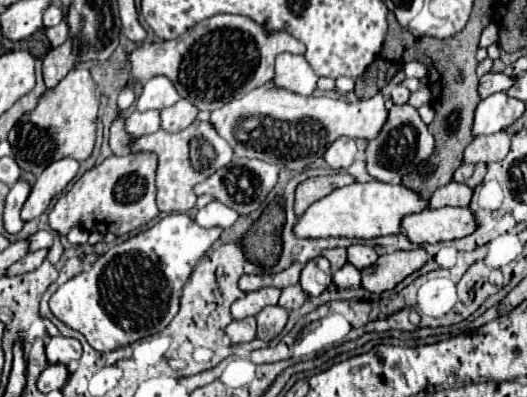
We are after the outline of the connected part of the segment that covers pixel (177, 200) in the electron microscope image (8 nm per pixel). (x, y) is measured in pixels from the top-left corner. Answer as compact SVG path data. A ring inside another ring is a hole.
M192 122L186 130L170 134L158 130L148 136L140 136L132 146L134 152L150 150L158 154L158 174L156 174L156 188L158 188L158 208L160 212L186 212L196 204L196 196L192 188L206 180L210 174L220 170L232 160L232 146L218 136L218 132L210 126L210 122Z

